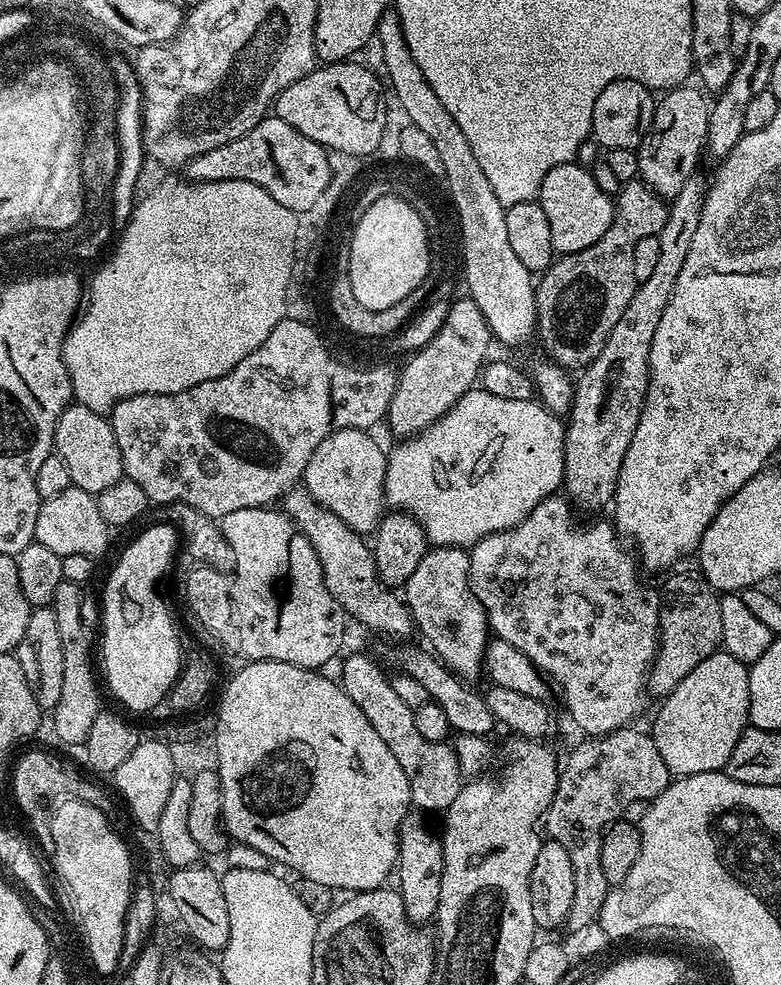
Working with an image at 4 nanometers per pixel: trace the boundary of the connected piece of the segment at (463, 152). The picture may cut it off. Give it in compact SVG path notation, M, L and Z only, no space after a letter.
M395 11L385 12L376 26L374 40L380 43L380 60L384 63L383 75L387 87L390 92L392 87L401 110L408 115L407 123L422 130L422 134L427 134L430 142L434 142L442 162L442 178L450 182L450 187L457 195L458 210L464 216L466 254L462 264L464 280L468 283L467 295L478 306L478 310L482 310L493 337L499 343L501 340L516 348L536 336L536 284L533 273L528 272L522 262L518 262L510 247L510 237L506 234L506 205L498 202L498 194L494 194L494 186L490 186L486 174L482 174L482 166L478 166L478 158L474 158L474 150L470 150L466 134L462 134L450 110L442 106L438 94L434 94L426 82L418 62L414 62L414 54L410 54L406 46L402 22Z

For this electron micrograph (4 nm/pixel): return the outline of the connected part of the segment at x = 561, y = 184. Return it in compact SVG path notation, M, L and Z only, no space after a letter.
M576 162L562 166L554 166L546 174L540 187L538 203L546 210L546 218L550 221L550 242L556 254L586 250L586 246L594 246L612 221L613 197L602 194L598 190L598 182L594 182L591 171Z

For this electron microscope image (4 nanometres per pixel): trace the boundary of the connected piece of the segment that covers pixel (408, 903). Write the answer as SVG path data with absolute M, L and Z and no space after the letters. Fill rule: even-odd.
M409 811L400 824L400 859L394 869L395 879L400 879L398 891L412 923L421 926L435 921L438 902L442 894L442 862L444 841L424 820L419 811ZM428 920L428 921L427 921Z

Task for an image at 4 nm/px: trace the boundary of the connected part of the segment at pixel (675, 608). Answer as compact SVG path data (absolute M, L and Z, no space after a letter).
M695 571L675 572L662 587L660 646L650 673L650 692L656 698L669 696L674 686L678 686L678 682L682 682L682 678L686 678L686 674L698 666L698 662L710 658L710 654L722 648L721 593L710 587L708 581Z

